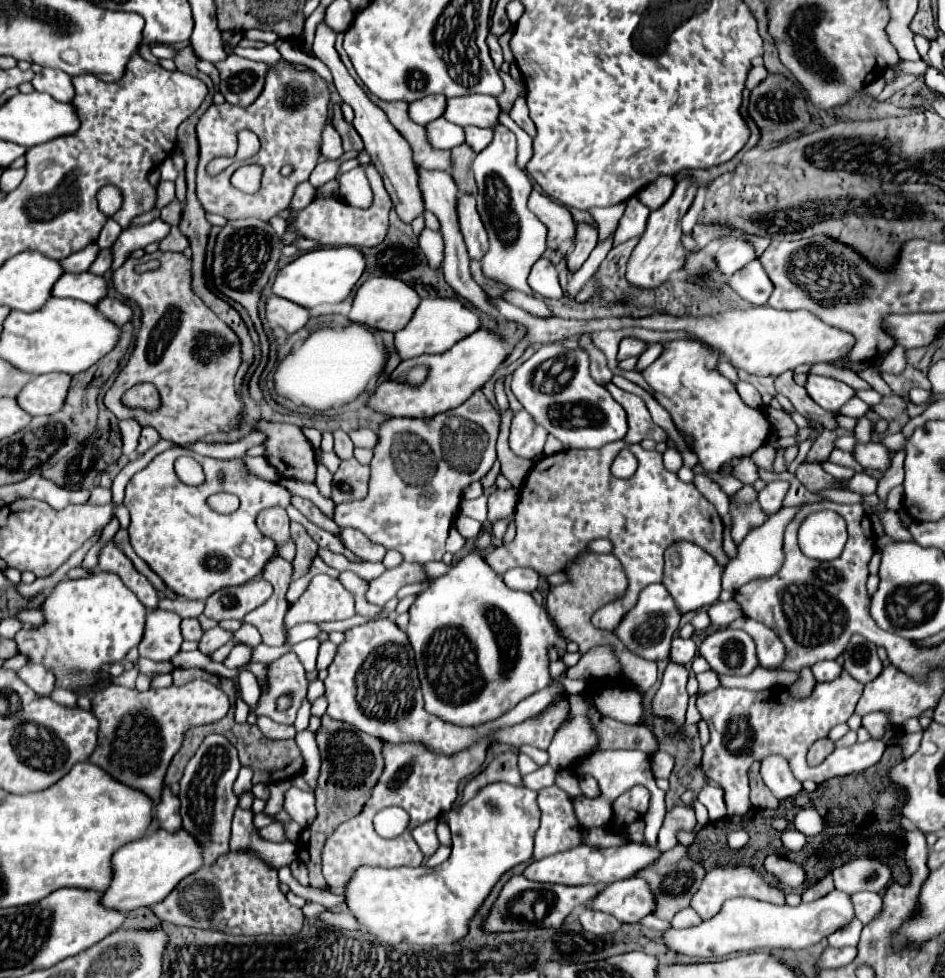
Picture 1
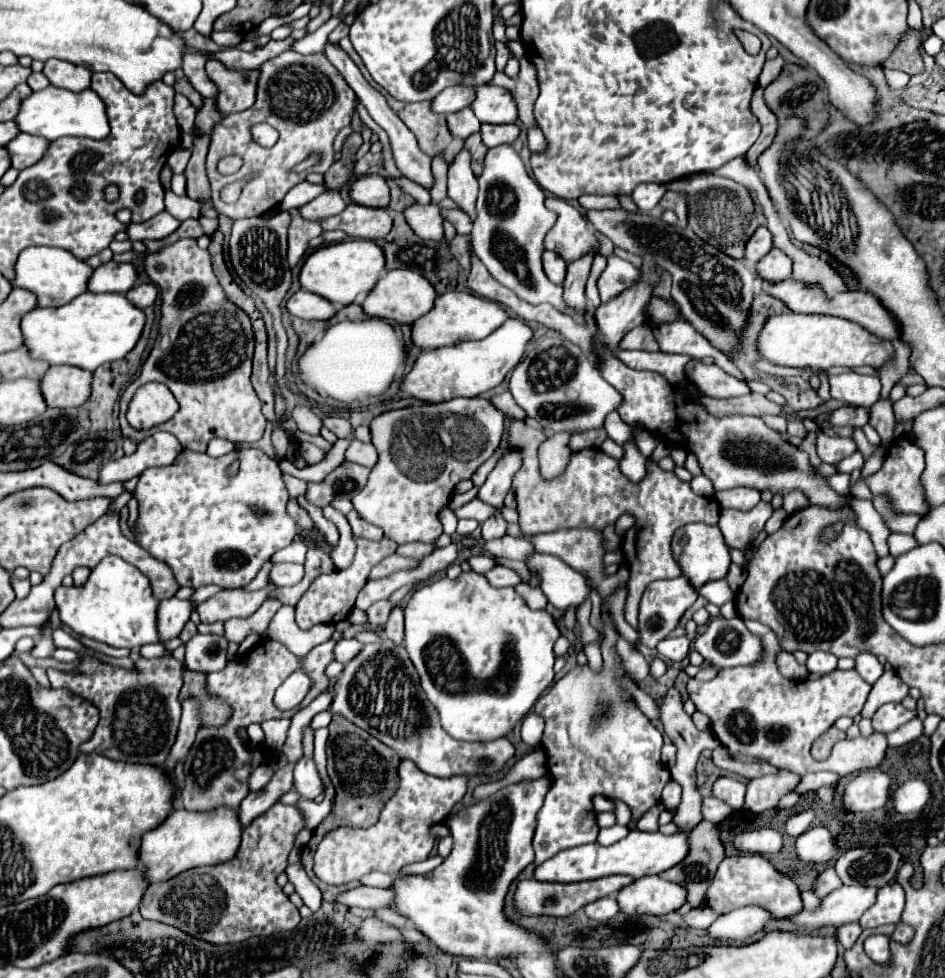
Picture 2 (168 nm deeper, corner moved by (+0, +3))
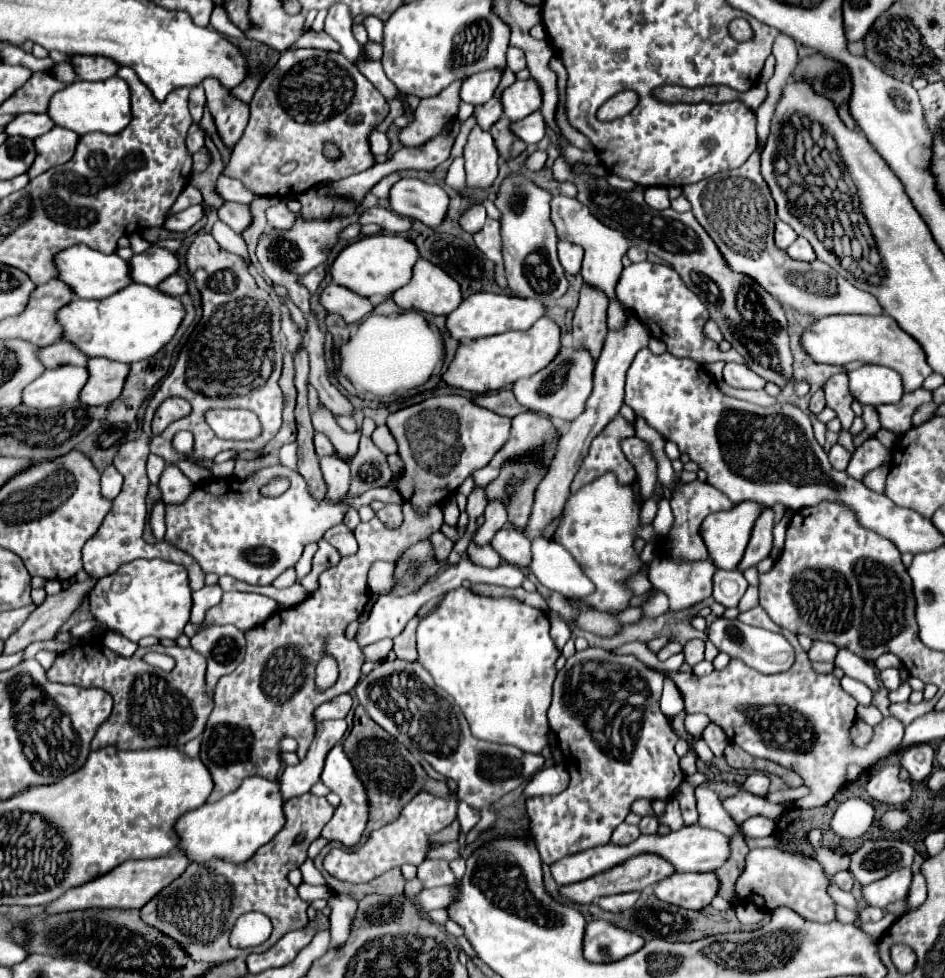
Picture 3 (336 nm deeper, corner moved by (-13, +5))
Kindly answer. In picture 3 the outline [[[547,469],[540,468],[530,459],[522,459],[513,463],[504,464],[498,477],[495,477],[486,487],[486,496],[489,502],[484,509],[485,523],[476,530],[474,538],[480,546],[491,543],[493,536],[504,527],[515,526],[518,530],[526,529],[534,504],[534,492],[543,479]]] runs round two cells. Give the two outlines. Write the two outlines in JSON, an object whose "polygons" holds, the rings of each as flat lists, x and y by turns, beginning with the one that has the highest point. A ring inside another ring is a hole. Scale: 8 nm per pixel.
{"polygons":[[[522,459,513,463,504,464,498,477,495,477,486,487,488,500,501,501,507,506,508,523,518,530,526,529,534,504,534,492,543,479,547,469,540,468,530,459]],[[489,501,484,510,485,523,474,534,476,544,480,546,491,543,491,539,501,528,509,526,507,506,501,501]]]}

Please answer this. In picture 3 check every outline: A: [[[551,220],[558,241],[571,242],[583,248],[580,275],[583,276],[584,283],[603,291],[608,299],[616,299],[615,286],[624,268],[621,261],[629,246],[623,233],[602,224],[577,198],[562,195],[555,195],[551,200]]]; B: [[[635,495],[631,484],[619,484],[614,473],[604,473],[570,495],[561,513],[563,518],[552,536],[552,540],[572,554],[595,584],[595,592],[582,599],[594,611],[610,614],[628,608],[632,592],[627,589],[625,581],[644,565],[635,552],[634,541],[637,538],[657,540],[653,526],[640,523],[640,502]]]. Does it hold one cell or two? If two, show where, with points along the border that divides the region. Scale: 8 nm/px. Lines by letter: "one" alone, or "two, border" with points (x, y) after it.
A: one
B: one

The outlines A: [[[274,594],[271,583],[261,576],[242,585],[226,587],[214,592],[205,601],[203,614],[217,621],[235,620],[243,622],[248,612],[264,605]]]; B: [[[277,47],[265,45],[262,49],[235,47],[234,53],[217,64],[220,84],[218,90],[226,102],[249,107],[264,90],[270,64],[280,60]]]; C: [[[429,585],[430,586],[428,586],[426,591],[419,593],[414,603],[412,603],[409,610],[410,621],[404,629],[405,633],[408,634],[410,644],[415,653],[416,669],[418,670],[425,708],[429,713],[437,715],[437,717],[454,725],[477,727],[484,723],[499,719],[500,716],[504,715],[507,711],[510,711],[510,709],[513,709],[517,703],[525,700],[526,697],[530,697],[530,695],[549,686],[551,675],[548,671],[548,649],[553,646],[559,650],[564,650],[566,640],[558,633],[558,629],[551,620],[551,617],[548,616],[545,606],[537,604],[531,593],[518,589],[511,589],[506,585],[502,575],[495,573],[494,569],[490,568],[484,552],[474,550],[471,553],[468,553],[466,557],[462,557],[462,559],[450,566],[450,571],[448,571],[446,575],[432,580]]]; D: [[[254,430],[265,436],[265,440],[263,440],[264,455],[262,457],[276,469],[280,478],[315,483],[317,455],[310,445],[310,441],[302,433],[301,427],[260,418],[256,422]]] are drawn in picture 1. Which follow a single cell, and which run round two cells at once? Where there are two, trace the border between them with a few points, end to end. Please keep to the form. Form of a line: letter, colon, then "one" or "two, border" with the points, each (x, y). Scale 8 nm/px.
A: one
B: two, border (233, 54), (251, 60), (269, 64)
C: one
D: one

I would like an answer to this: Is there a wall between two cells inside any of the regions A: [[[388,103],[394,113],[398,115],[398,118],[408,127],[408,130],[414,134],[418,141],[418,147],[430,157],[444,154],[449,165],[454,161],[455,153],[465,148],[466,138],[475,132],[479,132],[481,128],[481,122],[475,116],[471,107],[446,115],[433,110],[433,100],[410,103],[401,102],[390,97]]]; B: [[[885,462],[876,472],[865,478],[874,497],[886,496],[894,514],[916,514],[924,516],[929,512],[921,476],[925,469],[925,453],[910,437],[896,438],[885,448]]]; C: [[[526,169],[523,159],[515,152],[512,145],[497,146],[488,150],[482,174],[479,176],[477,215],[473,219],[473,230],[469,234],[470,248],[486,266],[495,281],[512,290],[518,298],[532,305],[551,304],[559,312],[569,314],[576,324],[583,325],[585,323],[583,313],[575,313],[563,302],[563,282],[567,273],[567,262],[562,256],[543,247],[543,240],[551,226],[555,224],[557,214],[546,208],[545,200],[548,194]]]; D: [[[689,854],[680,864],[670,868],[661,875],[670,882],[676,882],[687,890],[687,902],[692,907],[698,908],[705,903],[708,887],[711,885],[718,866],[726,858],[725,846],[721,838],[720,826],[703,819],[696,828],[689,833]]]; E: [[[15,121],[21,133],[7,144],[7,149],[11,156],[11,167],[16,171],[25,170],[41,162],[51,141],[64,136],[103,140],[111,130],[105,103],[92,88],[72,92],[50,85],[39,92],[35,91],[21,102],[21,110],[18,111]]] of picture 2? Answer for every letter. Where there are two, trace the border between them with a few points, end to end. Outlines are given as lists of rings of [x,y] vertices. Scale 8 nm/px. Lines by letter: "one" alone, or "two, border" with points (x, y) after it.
A: two, border (447, 115), (446, 123), (449, 131), (453, 135), (465, 140)
B: one
C: two, border (545, 250), (541, 256), (544, 273), (553, 283), (562, 285)
D: one
E: two, border (21, 133), (32, 133), (48, 137), (51, 140)

